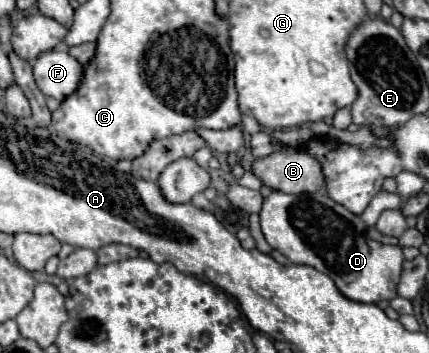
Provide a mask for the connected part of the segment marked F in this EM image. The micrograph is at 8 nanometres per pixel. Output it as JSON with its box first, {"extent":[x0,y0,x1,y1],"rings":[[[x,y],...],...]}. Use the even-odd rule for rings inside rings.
{"extent":[32,50,82,100],"rings":[[[64,50],[42,52],[32,68],[34,80],[42,94],[52,96],[56,100],[62,100],[66,98],[66,94],[72,94],[82,80],[82,64],[76,62]]]}

